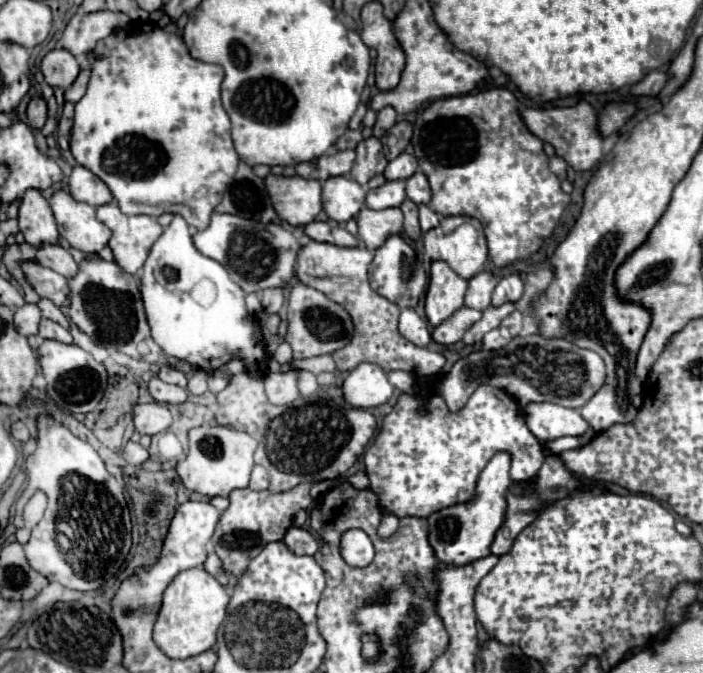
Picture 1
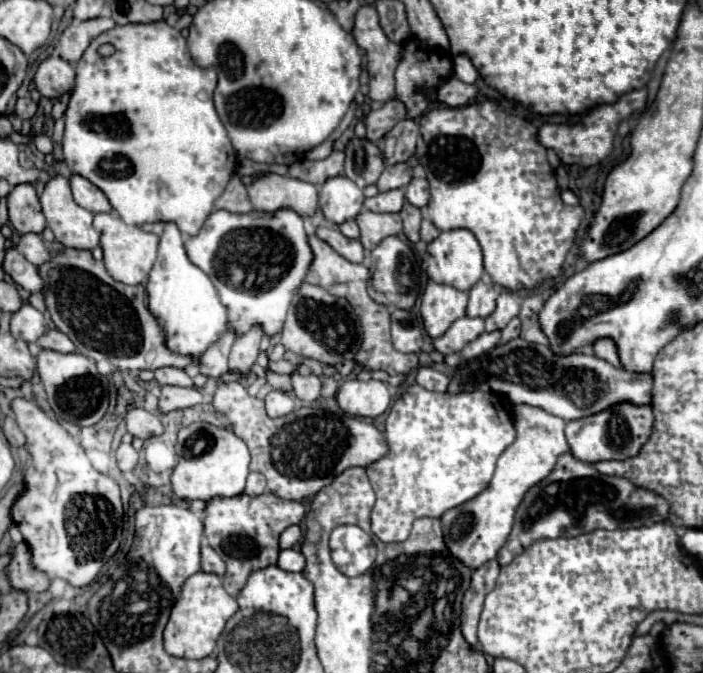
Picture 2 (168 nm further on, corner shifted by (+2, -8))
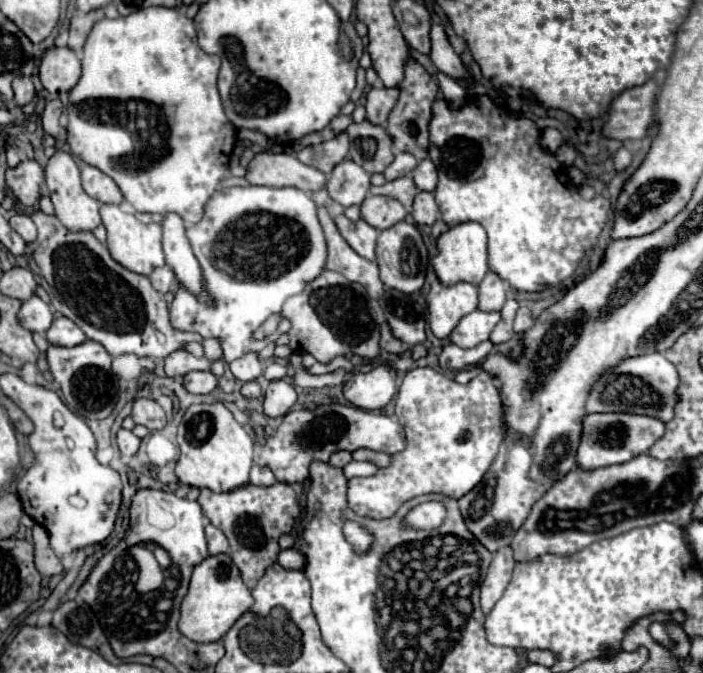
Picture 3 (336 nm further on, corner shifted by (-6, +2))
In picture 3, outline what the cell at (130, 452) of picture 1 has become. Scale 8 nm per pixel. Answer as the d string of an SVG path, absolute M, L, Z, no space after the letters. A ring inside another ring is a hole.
M121 428L117 432L117 446L119 446L119 450L121 450L123 456L133 456L137 452L137 448L139 448L139 442L141 440L131 430Z

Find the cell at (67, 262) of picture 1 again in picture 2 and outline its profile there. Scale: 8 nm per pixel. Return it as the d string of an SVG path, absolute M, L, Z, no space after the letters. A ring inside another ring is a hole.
M25 234L25 236L21 236L19 242L17 242L17 250L19 250L31 264L35 264L35 266L41 266L41 264L49 262L49 258L51 258L49 248L45 246L43 238L37 236L37 234Z

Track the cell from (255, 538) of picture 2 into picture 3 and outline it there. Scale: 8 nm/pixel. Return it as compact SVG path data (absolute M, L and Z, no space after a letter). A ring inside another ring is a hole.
M277 482L270 487L245 484L233 492L233 498L217 498L215 492L201 488L197 502L201 504L201 510L209 518L209 522L221 528L223 534L227 536L231 546L229 556L241 570L247 588L253 588L265 574L265 570L277 562L279 556L277 540L281 534L291 532L293 522L301 512L297 494L291 485L283 482Z

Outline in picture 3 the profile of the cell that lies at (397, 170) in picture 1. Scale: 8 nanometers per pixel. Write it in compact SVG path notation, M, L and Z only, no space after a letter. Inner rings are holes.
M397 154L395 160L393 160L393 162L387 166L387 170L383 172L383 176L385 176L385 180L395 180L395 178L401 178L401 176L409 176L415 166L417 166L415 156Z

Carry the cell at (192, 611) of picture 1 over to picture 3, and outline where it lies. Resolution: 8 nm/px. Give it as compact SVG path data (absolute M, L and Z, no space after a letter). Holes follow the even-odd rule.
M229 554L209 556L193 570L189 592L181 602L179 632L193 642L217 642L245 612L249 612L251 606L253 606L251 590L245 588L239 568L233 564L231 556Z

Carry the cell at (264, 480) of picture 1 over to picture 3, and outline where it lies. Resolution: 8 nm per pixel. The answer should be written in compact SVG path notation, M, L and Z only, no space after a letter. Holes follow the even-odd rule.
M253 466L251 468L251 484L255 486L273 486L277 482L277 478L273 476L273 472L269 468L263 466Z

